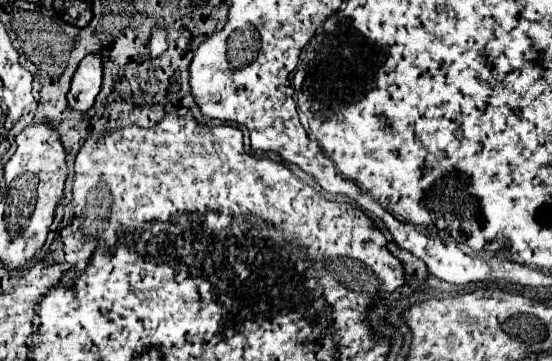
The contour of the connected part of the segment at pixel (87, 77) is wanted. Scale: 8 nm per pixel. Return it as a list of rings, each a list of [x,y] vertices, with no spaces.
[[[89,54],[87,58],[81,60],[73,76],[71,90],[67,94],[67,102],[71,110],[77,110],[77,112],[91,110],[101,90],[101,76],[103,76],[101,54]]]

